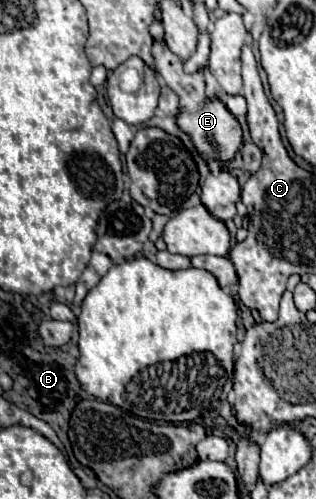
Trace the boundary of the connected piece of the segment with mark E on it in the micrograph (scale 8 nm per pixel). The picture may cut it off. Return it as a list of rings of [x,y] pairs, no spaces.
[[[155,41],[155,45],[153,45],[153,57],[155,57],[157,71],[161,73],[161,77],[165,79],[165,83],[179,97],[179,113],[175,115],[177,127],[191,137],[197,153],[201,155],[201,159],[205,163],[209,163],[211,159],[215,159],[221,165],[229,165],[235,159],[235,155],[241,151],[243,131],[241,131],[239,121],[227,111],[227,107],[217,97],[211,97],[207,93],[205,69],[197,69],[191,75],[183,73],[183,61],[177,55],[173,55],[171,49],[163,41]]]

